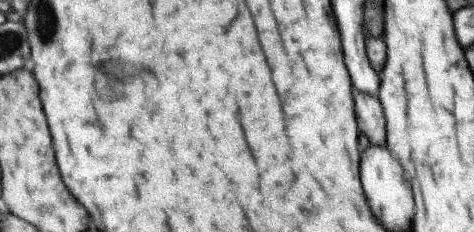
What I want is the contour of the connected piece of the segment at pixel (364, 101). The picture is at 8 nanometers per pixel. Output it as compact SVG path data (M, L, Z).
M355 94L355 118L359 132L369 140L369 144L383 146L385 144L385 122L381 114L381 106L371 96Z

